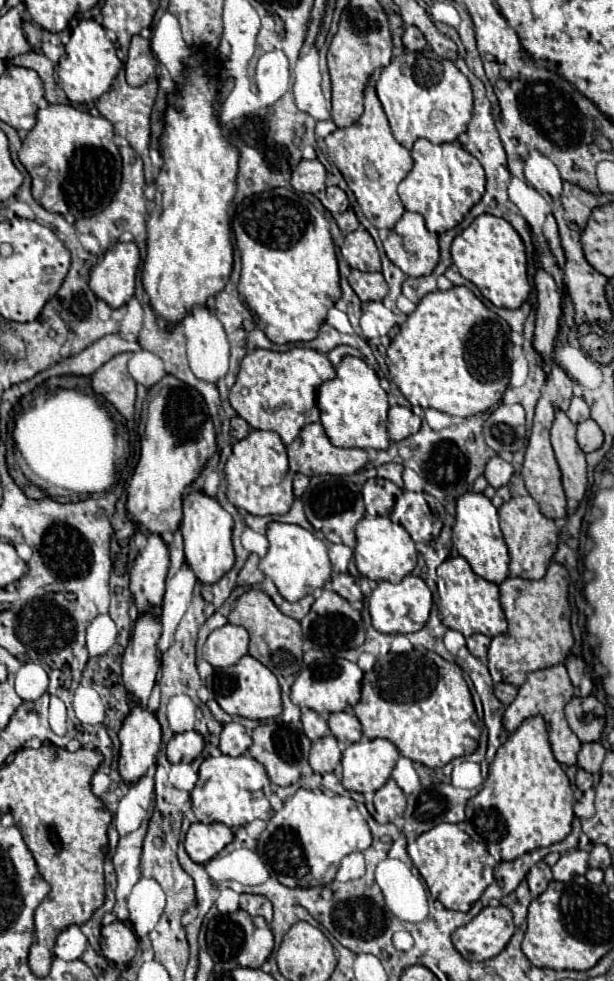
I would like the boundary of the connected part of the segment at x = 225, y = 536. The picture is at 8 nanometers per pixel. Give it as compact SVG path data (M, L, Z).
M192 491L184 499L184 517L180 523L180 531L184 535L184 553L186 563L194 569L198 581L218 581L224 573L228 573L234 565L234 549L232 549L232 527L234 519L228 511L220 507L220 503L206 495L204 491Z

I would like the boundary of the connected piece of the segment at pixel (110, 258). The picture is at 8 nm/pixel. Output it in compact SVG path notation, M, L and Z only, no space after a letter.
M134 241L114 243L90 273L90 289L110 307L122 307L134 295L140 253Z

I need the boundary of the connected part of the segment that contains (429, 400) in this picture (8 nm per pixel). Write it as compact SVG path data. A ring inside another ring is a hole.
M452 287L448 291L432 291L414 313L400 325L400 333L388 347L388 369L392 381L398 385L402 395L422 409L438 409L454 417L470 417L484 413L488 407L498 403L510 385L510 361L506 357L506 345L510 341L510 327L504 319L492 313L468 287Z

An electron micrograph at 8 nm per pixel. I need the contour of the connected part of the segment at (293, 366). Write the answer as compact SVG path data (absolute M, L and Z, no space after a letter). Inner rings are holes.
M294 347L282 353L256 349L242 359L238 379L232 385L228 399L234 411L244 417L252 429L276 431L284 445L290 445L300 429L310 423L308 413L316 405L318 387L334 377L336 371L332 363L316 349Z

